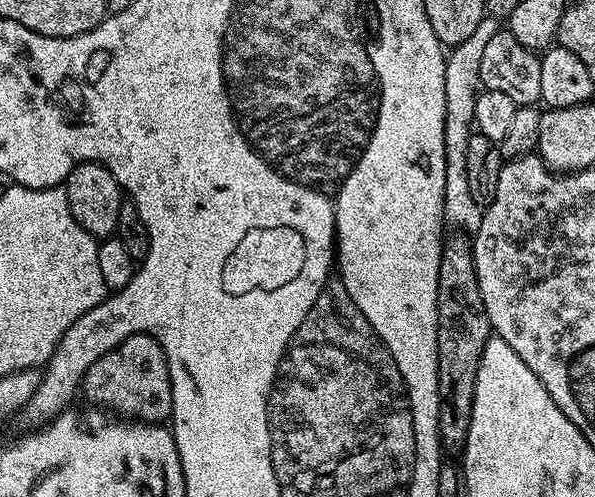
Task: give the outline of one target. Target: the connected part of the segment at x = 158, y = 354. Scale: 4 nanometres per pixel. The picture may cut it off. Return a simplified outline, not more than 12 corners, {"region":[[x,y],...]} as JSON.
{"region":[[138,332],[90,364],[89,403],[172,417],[168,357]]}

